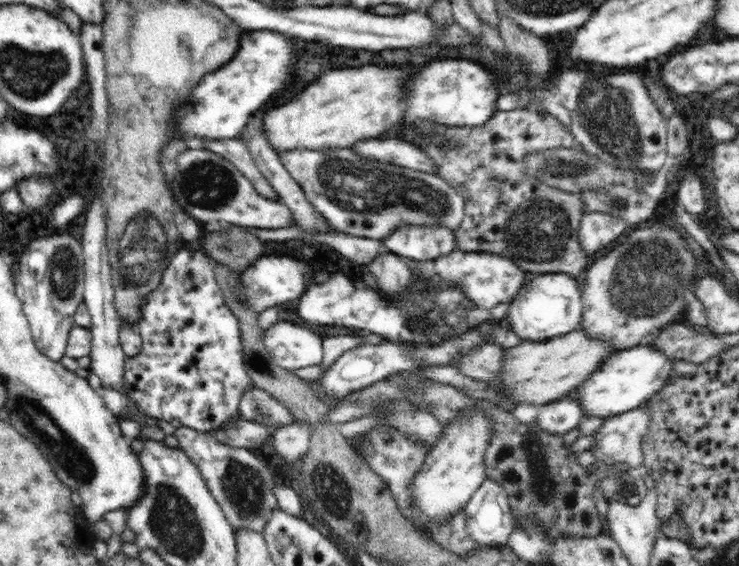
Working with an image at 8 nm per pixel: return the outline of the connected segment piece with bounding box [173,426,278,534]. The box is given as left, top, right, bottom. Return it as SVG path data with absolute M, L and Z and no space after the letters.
M178 426L173 433L182 449L198 467L210 493L218 501L230 526L238 530L253 530L263 534L270 512L277 508L278 499L274 495L274 482L278 475L270 471L270 466L256 457L247 448L238 448L220 442L212 432L198 431Z

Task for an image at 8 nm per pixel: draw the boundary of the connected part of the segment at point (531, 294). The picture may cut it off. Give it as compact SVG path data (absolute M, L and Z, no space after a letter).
M541 273L529 277L524 288L508 303L503 320L516 336L520 336L524 341L536 343L579 329L582 313L581 291L574 278L562 273Z

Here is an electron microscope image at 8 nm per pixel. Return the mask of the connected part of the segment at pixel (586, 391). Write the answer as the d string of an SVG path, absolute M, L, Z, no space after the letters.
M637 345L617 351L610 358L606 358L606 362L570 395L580 401L583 413L588 416L598 418L616 416L638 408L652 398L654 393L662 390L671 377L674 361L666 358L664 353L652 345Z

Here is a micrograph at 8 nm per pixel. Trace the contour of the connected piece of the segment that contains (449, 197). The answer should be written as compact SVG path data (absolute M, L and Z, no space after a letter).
M296 148L277 154L302 187L306 199L336 231L382 241L399 227L444 226L456 232L464 221L464 197L438 174L366 159L351 148L320 151Z

